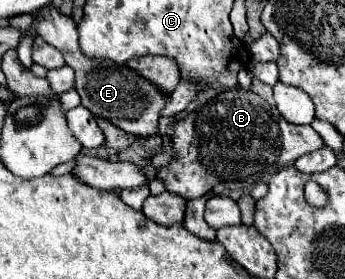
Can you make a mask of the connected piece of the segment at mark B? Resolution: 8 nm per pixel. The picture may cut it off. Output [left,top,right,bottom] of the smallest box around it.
[155,90,323,200]

